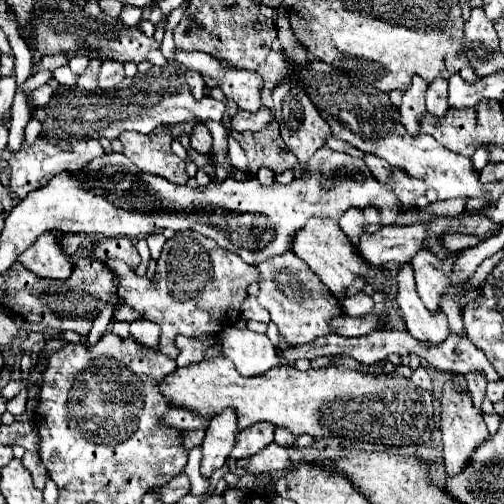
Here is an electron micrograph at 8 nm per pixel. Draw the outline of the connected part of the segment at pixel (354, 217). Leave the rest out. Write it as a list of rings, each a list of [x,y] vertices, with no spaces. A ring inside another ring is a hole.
[[[348,209],[342,217],[340,217],[340,229],[344,231],[344,235],[348,235],[348,241],[352,245],[358,243],[360,235],[364,233],[362,231],[362,223],[364,223],[364,213],[362,211],[356,211],[356,209]]]

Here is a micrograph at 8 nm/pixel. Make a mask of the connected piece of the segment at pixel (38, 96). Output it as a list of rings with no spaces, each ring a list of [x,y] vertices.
[[[52,83],[42,85],[40,89],[34,91],[34,103],[36,103],[36,105],[46,105],[46,103],[50,101],[50,97],[54,95],[54,91],[56,91],[56,87],[54,87]]]

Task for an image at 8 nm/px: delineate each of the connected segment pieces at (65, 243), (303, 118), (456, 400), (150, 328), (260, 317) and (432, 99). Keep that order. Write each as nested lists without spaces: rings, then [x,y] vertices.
[[[62,233],[60,237],[60,247],[64,249],[64,253],[70,257],[78,251],[78,247],[82,245],[82,241],[86,239],[86,235],[68,235],[68,233]]]
[[[286,81],[286,83],[278,85],[272,91],[272,97],[274,97],[274,115],[276,115],[276,121],[280,125],[280,133],[282,133],[284,143],[298,157],[300,163],[306,163],[314,155],[314,151],[324,147],[324,143],[328,141],[328,137],[330,137],[328,123],[320,117],[320,113],[316,111],[316,107],[312,105],[308,95],[304,93],[304,89],[296,81]]]
[[[446,381],[442,387],[442,399],[440,399],[440,433],[444,443],[444,465],[448,475],[456,475],[466,469],[468,457],[472,451],[490,437],[486,423],[482,419],[482,411],[474,407],[468,391],[460,391],[452,381]]]
[[[138,319],[130,323],[130,335],[139,345],[158,350],[158,337],[160,337],[160,327],[147,319]]]
[[[248,296],[241,308],[241,317],[245,320],[254,320],[268,324],[270,315],[266,309],[261,307],[254,296]]]
[[[436,79],[428,85],[426,107],[428,107],[428,113],[432,113],[434,117],[444,117],[444,113],[448,111],[448,81],[446,79]]]

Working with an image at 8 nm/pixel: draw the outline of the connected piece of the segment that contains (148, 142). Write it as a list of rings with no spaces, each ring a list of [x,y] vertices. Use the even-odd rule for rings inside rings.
[[[166,125],[156,127],[150,135],[124,131],[118,139],[124,147],[122,153],[142,171],[162,175],[176,185],[188,183],[190,177],[186,173],[186,163],[172,153],[170,143],[174,141],[174,137]]]

